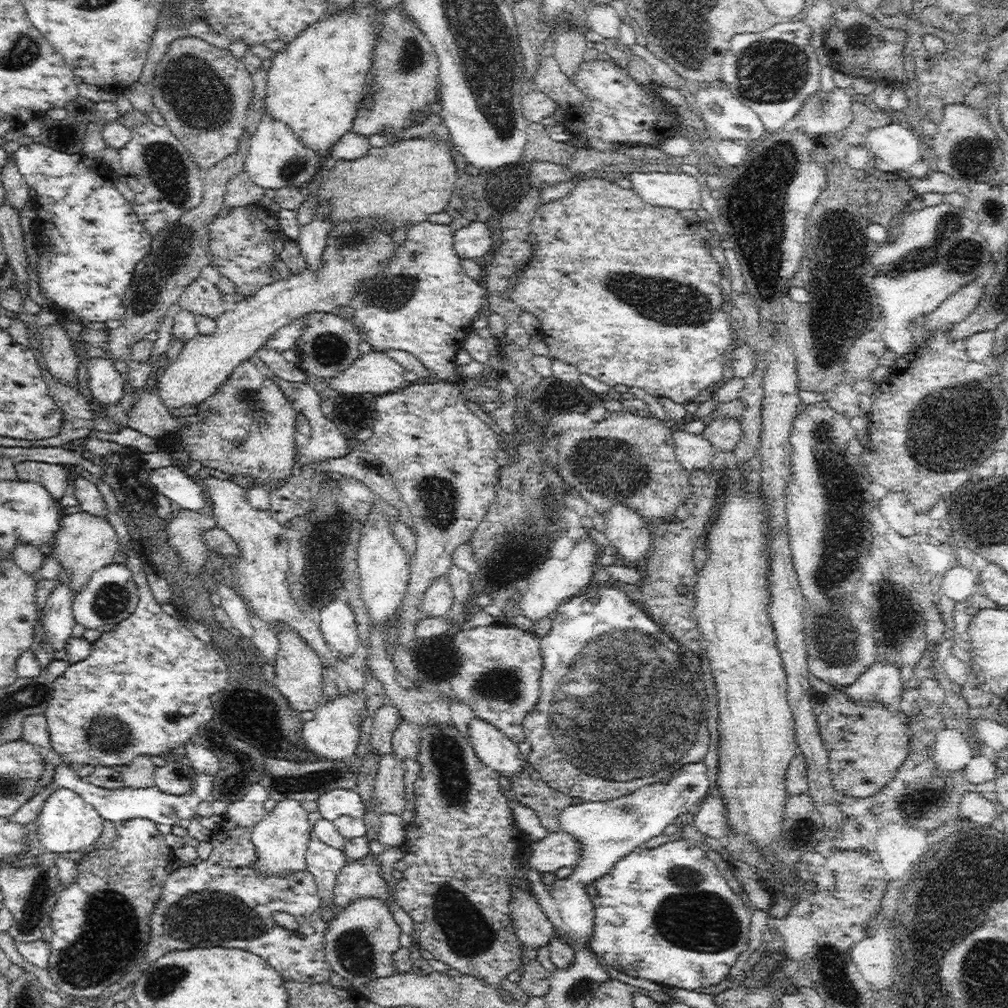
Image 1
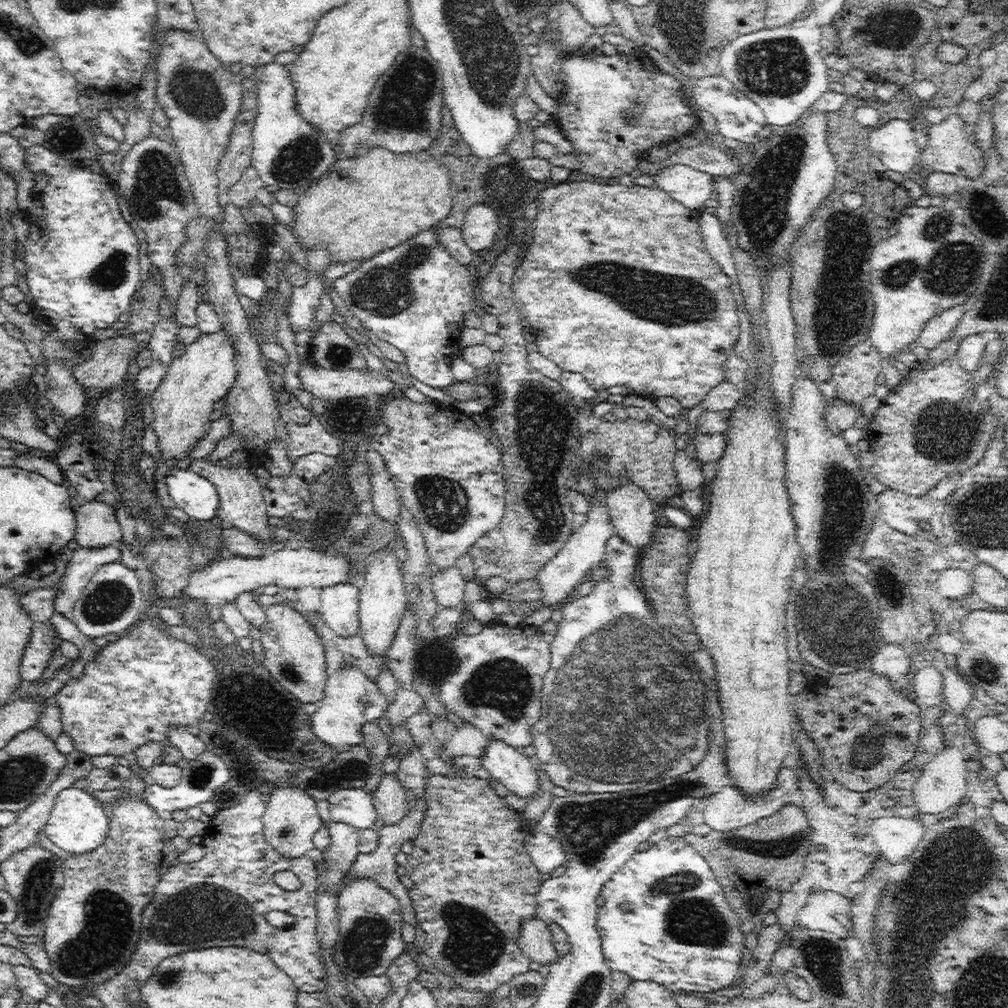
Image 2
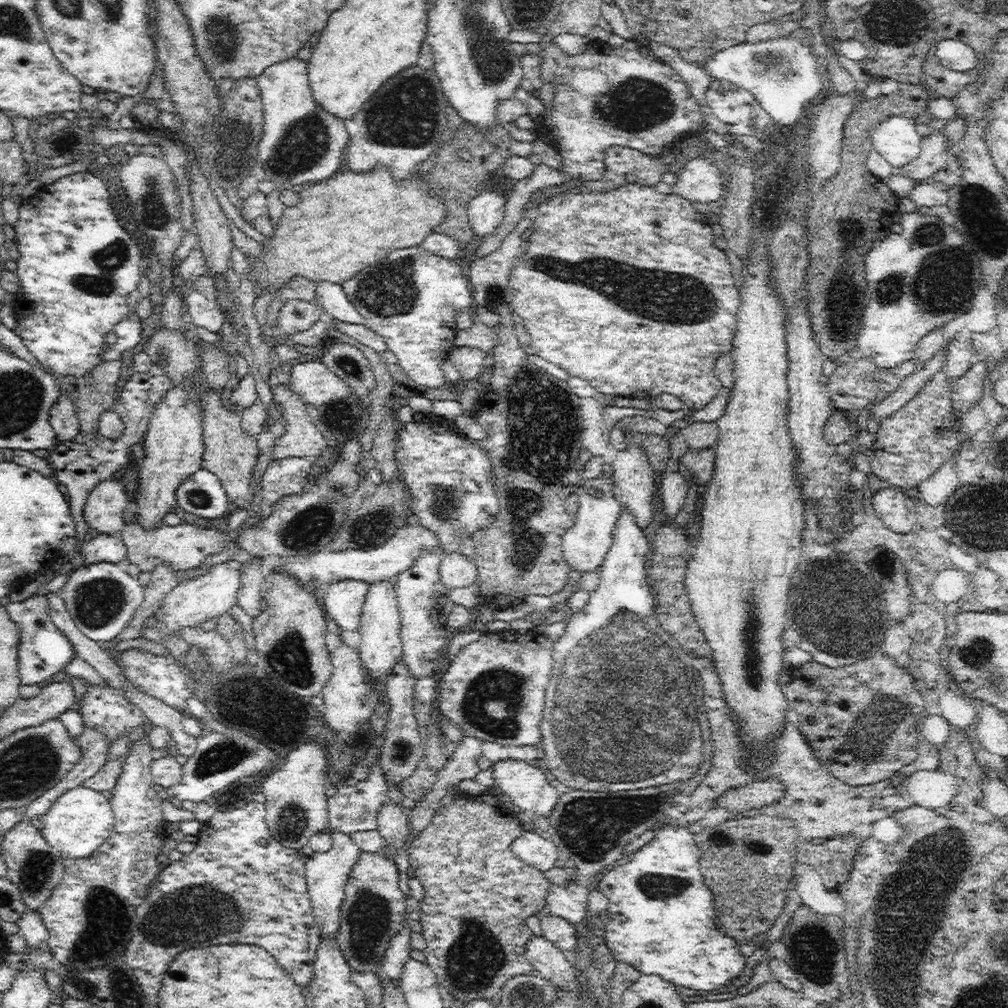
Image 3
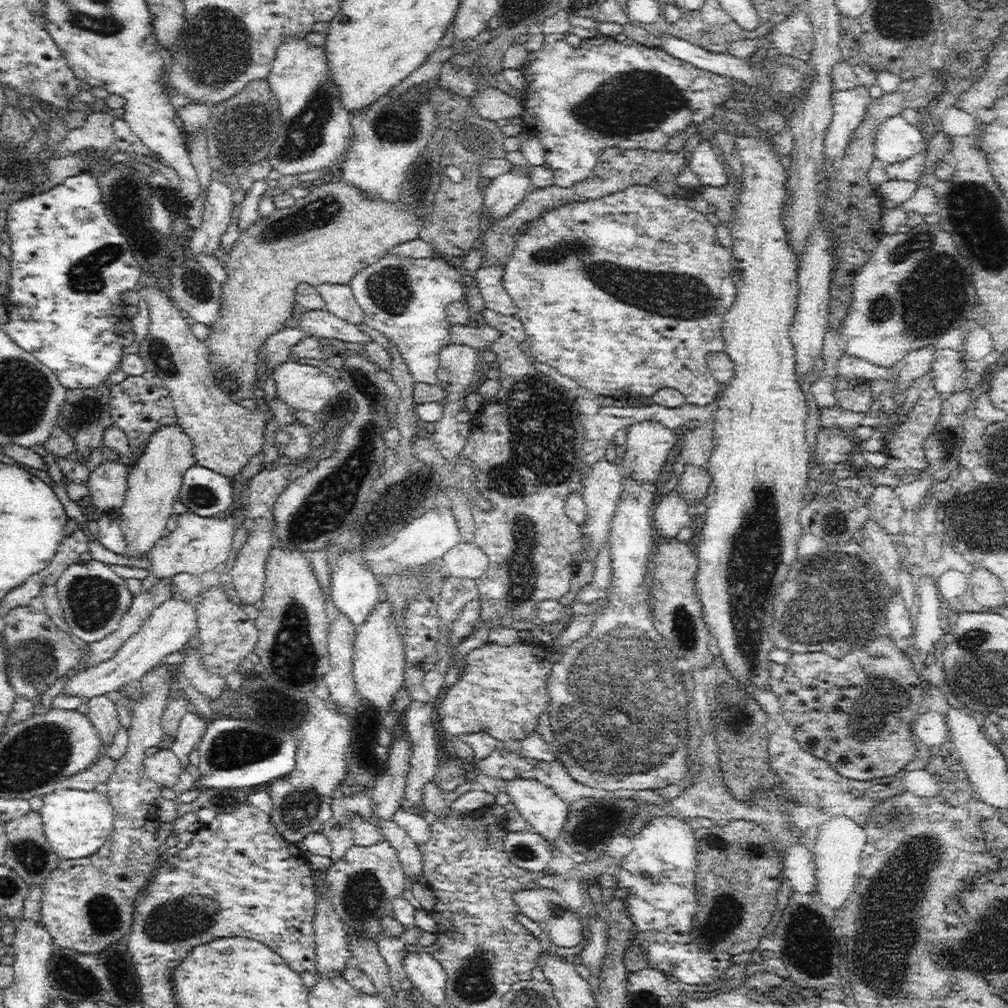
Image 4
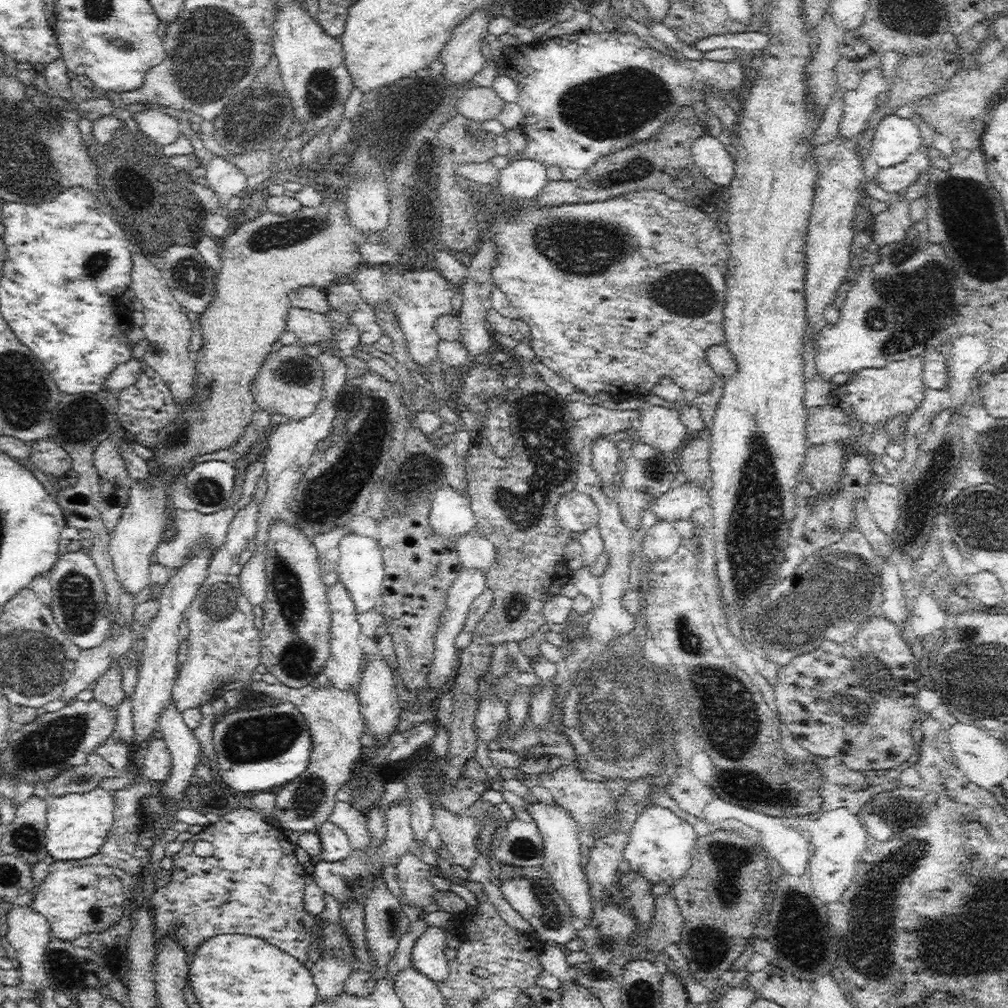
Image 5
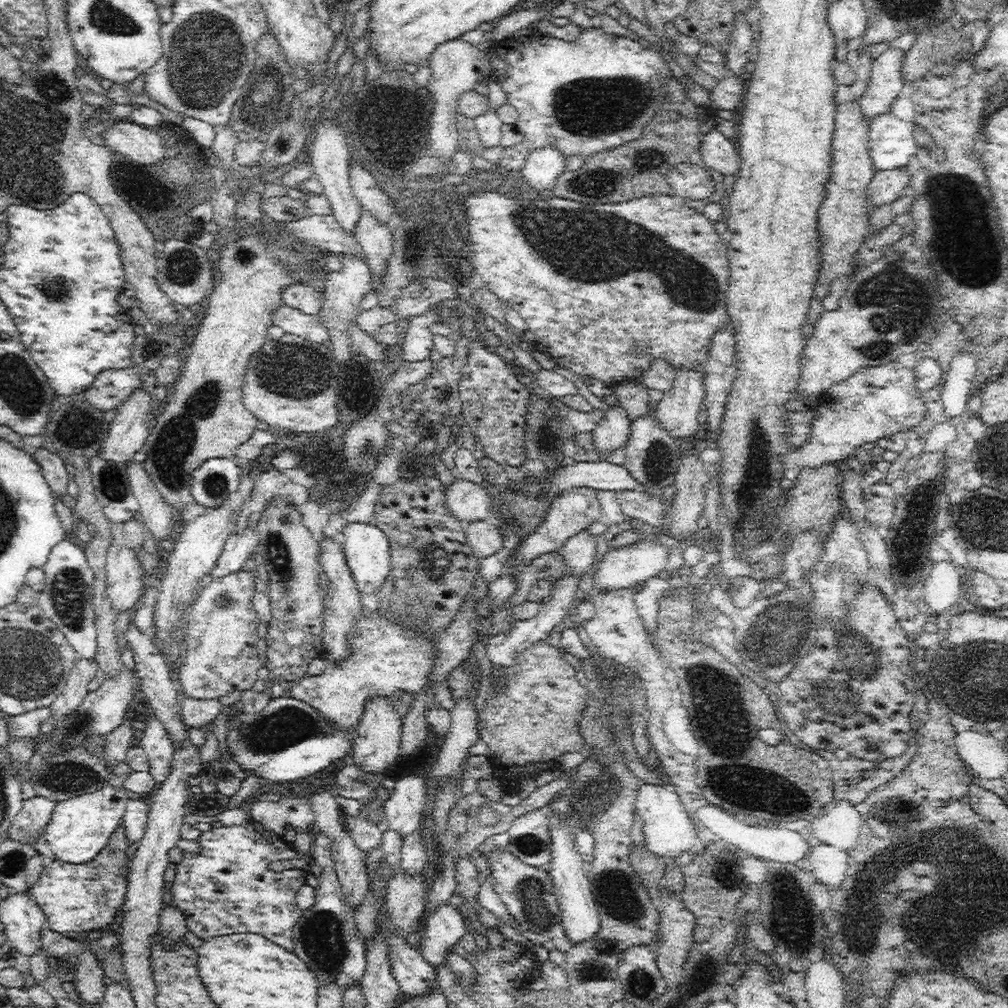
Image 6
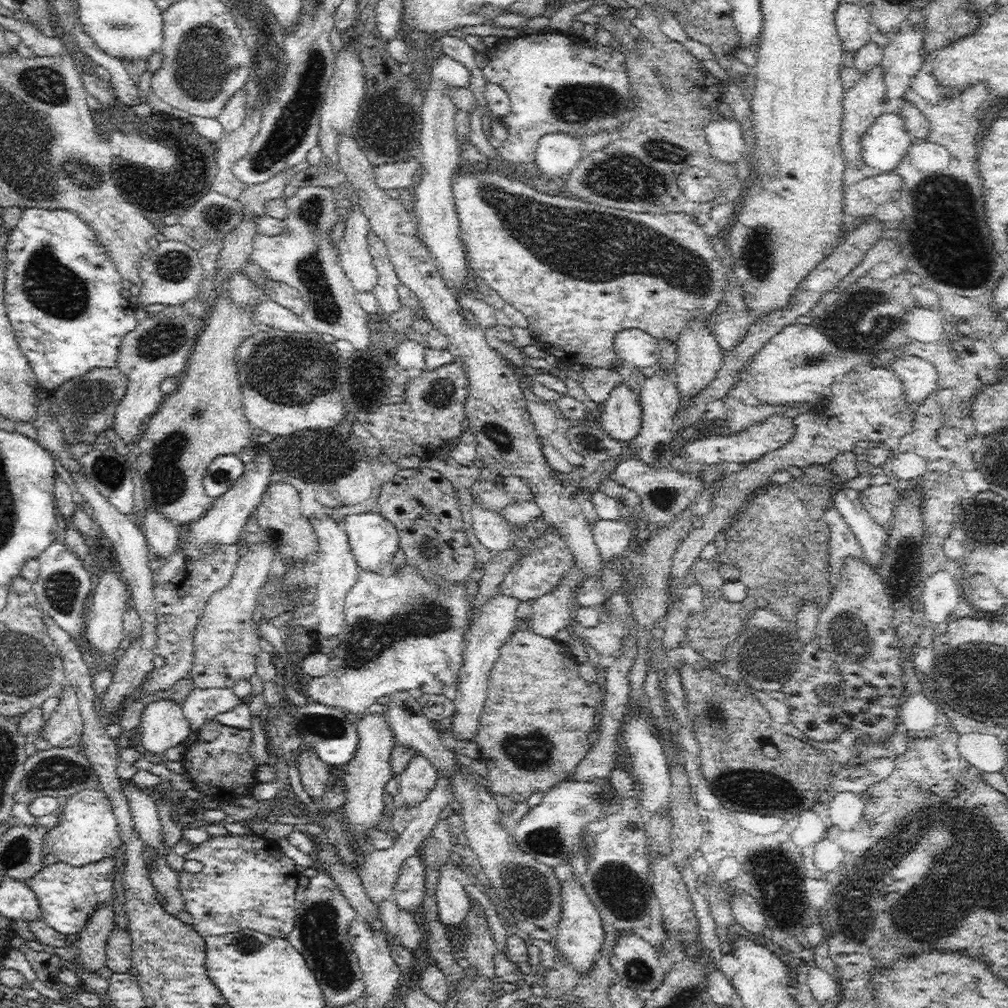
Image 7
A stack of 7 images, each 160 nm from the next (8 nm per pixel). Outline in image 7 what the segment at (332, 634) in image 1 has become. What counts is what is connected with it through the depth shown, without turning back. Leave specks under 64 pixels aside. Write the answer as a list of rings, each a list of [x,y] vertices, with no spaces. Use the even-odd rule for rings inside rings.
[[[377,508],[366,514],[347,516],[343,523],[359,568],[385,574],[401,546],[399,531]]]

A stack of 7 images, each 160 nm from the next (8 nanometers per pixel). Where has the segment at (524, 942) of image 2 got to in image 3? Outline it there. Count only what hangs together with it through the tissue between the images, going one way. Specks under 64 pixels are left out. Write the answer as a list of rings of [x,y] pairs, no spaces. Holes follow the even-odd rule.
[[[533,935],[528,940],[525,947],[525,958],[530,962],[533,970],[546,978],[556,990],[579,990],[576,968],[566,960],[563,951],[556,948],[553,942],[546,940],[543,935]]]

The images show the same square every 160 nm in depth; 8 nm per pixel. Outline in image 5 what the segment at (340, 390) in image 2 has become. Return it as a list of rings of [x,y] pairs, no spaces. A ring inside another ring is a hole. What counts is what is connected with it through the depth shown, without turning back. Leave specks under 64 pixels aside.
[[[300,343],[282,345],[269,351],[254,379],[251,391],[256,409],[268,410],[275,418],[300,420],[310,416],[318,406],[324,386],[324,367],[309,356]]]

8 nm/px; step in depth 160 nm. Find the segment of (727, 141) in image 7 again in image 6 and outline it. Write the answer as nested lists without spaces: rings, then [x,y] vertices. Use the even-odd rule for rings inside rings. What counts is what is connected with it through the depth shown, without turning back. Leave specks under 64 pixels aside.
[[[715,129],[705,134],[700,154],[706,167],[736,176],[740,164],[737,143],[727,140],[722,132]]]

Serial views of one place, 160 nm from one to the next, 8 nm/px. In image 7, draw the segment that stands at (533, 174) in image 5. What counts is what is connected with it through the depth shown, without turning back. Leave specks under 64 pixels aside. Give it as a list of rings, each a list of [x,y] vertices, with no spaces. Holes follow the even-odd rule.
[[[546,134],[535,148],[534,162],[547,179],[568,176],[583,157],[584,139],[568,134]]]

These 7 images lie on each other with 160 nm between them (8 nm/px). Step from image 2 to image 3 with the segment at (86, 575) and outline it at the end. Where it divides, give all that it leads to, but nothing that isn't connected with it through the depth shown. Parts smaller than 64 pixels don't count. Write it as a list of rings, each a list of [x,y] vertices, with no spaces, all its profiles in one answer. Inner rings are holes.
[[[98,534],[82,546],[80,556],[84,557],[83,565],[104,561],[117,563],[127,558],[127,547],[117,534]]]

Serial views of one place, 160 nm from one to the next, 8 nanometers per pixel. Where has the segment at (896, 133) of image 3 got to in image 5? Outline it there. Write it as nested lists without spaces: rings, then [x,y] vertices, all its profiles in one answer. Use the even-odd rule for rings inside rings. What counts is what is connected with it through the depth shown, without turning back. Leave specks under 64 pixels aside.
[[[891,112],[877,124],[873,134],[874,140],[872,140],[872,146],[868,150],[867,157],[874,159],[880,168],[888,168],[898,164],[898,162],[904,162],[914,151],[921,149],[920,135],[915,119],[899,117]]]

